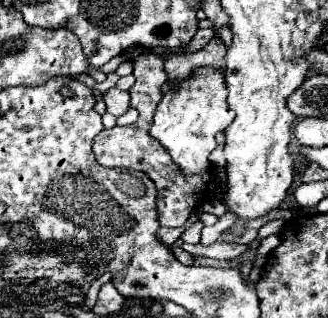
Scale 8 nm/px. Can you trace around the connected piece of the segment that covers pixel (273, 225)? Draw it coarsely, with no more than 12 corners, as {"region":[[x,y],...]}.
{"region":[[270,220],[258,230],[250,248],[256,249],[262,238],[282,234],[286,220]]}

